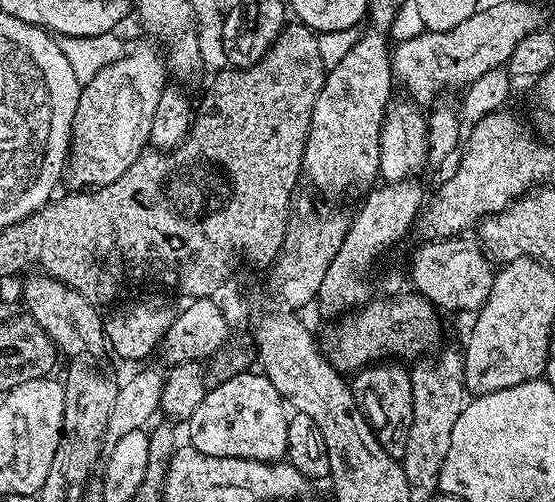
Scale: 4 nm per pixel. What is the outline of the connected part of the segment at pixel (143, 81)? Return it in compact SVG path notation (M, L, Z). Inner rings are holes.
M138 46L129 54L130 51L114 63L100 68L100 72L79 89L68 138L68 174L69 177L71 174L72 177L79 178L86 185L83 187L97 188L120 180L120 176L124 176L124 172L132 168L139 154L147 149L150 141L152 116L156 116L156 104L168 86L168 68L150 46Z

